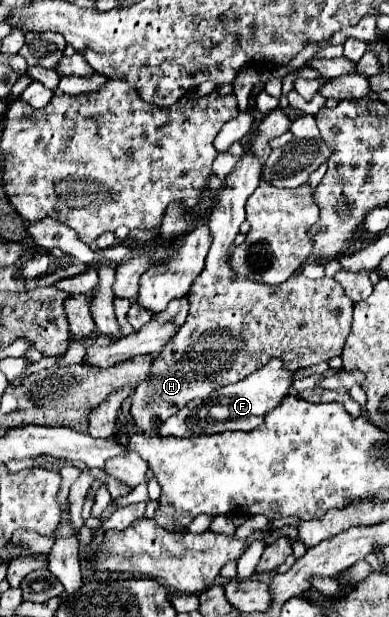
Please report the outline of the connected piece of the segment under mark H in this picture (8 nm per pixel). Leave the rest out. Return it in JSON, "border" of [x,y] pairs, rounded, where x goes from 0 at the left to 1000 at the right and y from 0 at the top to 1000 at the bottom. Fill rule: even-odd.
{"border":[[[632,245],[581,287],[535,348],[545,397],[524,439],[494,459],[478,524],[401,579],[375,621],[360,621],[339,637],[334,669],[350,692],[370,702],[396,702],[488,650],[540,640],[555,627],[622,618],[704,579],[730,582],[735,598],[761,601],[879,575],[905,527],[910,491],[859,452],[792,452],[776,442],[756,442],[720,465],[689,465],[607,446],[586,429],[591,397],[632,352],[627,335],[663,293],[668,264]]]}

